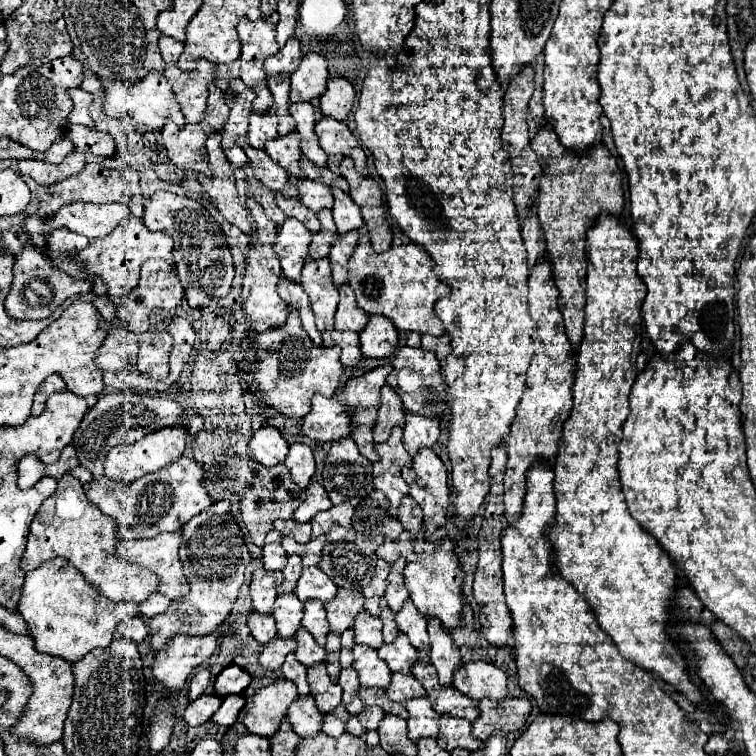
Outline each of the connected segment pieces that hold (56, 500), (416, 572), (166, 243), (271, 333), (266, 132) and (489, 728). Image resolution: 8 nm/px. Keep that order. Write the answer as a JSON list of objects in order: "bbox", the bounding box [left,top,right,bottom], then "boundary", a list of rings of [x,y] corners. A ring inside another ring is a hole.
[{"bbox":[22,474,158,602],"boundary":[[[64,474],[58,480],[56,492],[46,498],[46,502],[40,506],[38,514],[32,520],[28,544],[22,556],[22,570],[34,570],[46,560],[58,558],[60,554],[76,566],[86,582],[98,588],[98,592],[114,602],[120,600],[134,600],[142,602],[152,592],[158,590],[158,578],[150,574],[146,568],[140,568],[136,564],[130,564],[116,556],[116,544],[118,544],[118,526],[114,518],[104,516],[90,500],[86,498],[86,492],[82,484],[72,476]]]},{"bbox":[404,528,464,630],"boundary":[[[438,528],[434,534],[420,534],[420,538],[414,542],[416,548],[416,562],[406,564],[404,578],[406,588],[410,590],[410,598],[416,604],[416,608],[424,616],[438,616],[446,630],[456,628],[460,614],[462,614],[462,580],[464,572],[460,568],[458,556],[454,554],[452,542],[446,536],[444,528]]]},{"bbox":[78,214,174,298],"boundary":[[[130,214],[130,218],[126,218],[126,222],[120,222],[110,234],[102,238],[92,238],[88,246],[78,254],[78,258],[84,262],[90,274],[104,278],[110,298],[122,298],[138,286],[140,266],[148,258],[172,258],[172,248],[174,242],[166,232],[150,232],[144,226],[142,218]]]},{"bbox":[220,308,342,418],"boundary":[[[290,308],[290,314],[288,314],[288,322],[278,326],[278,330],[264,330],[264,332],[250,330],[250,332],[244,332],[244,336],[240,340],[234,340],[234,342],[238,342],[238,344],[226,344],[220,360],[222,362],[236,362],[236,378],[248,380],[248,388],[258,390],[256,398],[274,406],[278,412],[282,412],[288,418],[302,418],[310,408],[310,396],[312,394],[318,392],[318,394],[332,398],[334,390],[338,388],[338,382],[340,382],[340,376],[342,376],[340,350],[336,346],[334,348],[314,346],[314,342],[310,342],[308,334],[302,330],[298,312],[292,310],[292,308]]]},{"bbox":[246,110,278,148],"boundary":[[[266,110],[262,114],[252,112],[248,116],[248,122],[250,122],[250,126],[248,126],[246,138],[248,138],[250,146],[254,146],[254,148],[264,148],[264,142],[268,138],[276,138],[278,136],[278,132],[276,132],[278,118],[276,118],[274,110]]]},{"bbox":[472,696,532,740],"boundary":[[[506,696],[504,700],[498,702],[490,698],[482,698],[478,702],[480,716],[472,724],[472,734],[478,740],[486,740],[494,730],[502,730],[502,732],[518,730],[526,722],[530,708],[532,708],[530,698],[526,696],[520,698]]]}]

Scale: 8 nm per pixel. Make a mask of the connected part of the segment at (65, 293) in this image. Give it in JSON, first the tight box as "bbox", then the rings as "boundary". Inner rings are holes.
{"bbox":[6,242,92,320],"boundary":[[[26,242],[22,254],[14,262],[14,282],[6,298],[6,312],[18,320],[42,320],[48,318],[66,298],[76,294],[86,294],[92,290],[92,282],[76,280],[66,272],[60,272],[34,244]]]}

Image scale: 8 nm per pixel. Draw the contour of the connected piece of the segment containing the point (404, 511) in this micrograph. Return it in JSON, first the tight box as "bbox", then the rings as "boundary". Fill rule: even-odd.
{"bbox":[398,498,423,536],"boundary":[[[404,498],[402,506],[398,508],[398,520],[402,522],[404,530],[408,530],[412,536],[416,536],[423,526],[420,506],[412,498]]]}

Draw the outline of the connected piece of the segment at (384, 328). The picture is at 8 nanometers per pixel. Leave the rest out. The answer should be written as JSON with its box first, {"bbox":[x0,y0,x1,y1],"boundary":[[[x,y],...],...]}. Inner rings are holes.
{"bbox":[360,316,398,358],"boundary":[[[370,316],[366,330],[360,330],[360,348],[368,358],[384,358],[390,356],[394,346],[398,344],[398,332],[388,318]]]}

